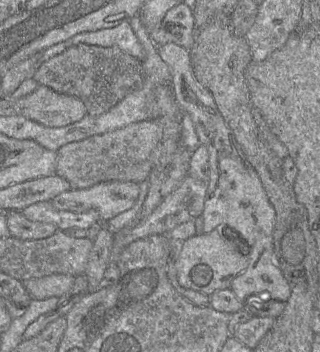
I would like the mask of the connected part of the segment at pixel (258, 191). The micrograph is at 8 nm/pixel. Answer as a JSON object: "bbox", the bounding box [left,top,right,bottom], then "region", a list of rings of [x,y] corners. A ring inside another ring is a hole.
{"bbox":[158,43,291,302],"region":[[[168,43],[158,46],[158,51],[160,57],[170,68],[171,87],[178,105],[183,113],[191,117],[199,143],[206,145],[209,151],[209,182],[202,213],[203,232],[210,233],[213,230],[217,230],[223,233],[224,237],[233,242],[241,253],[248,255],[249,264],[247,268],[232,281],[230,289],[242,302],[247,300],[280,300],[286,302],[290,297],[291,288],[280,267],[277,265],[274,252],[273,231],[276,211],[268,199],[258,173],[248,161],[233,131],[227,125],[213,95],[195,78],[190,50],[175,43]]]}

